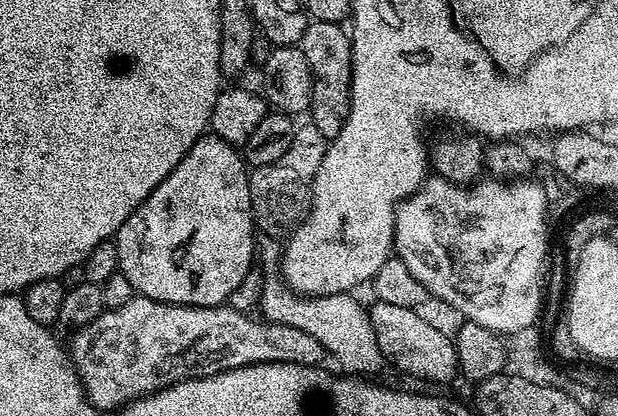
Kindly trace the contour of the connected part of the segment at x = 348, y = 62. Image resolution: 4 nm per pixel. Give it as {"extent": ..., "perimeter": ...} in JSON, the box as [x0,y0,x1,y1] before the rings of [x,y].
{"extent":[300,21,353,139],"perimeter":[[[310,21],[300,43],[307,64],[313,68],[313,91],[307,111],[311,125],[319,128],[327,139],[334,139],[349,119],[349,105],[353,102],[353,44],[351,34],[342,23]]]}

